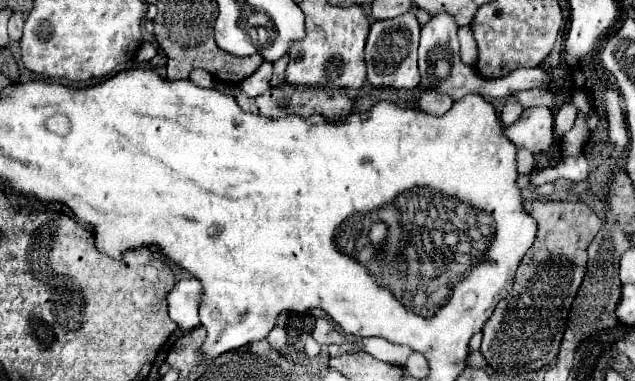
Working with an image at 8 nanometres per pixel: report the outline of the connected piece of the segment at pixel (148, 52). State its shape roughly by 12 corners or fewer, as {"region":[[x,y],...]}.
{"region":[[144,41],[136,51],[136,63],[156,55],[156,43]]}

